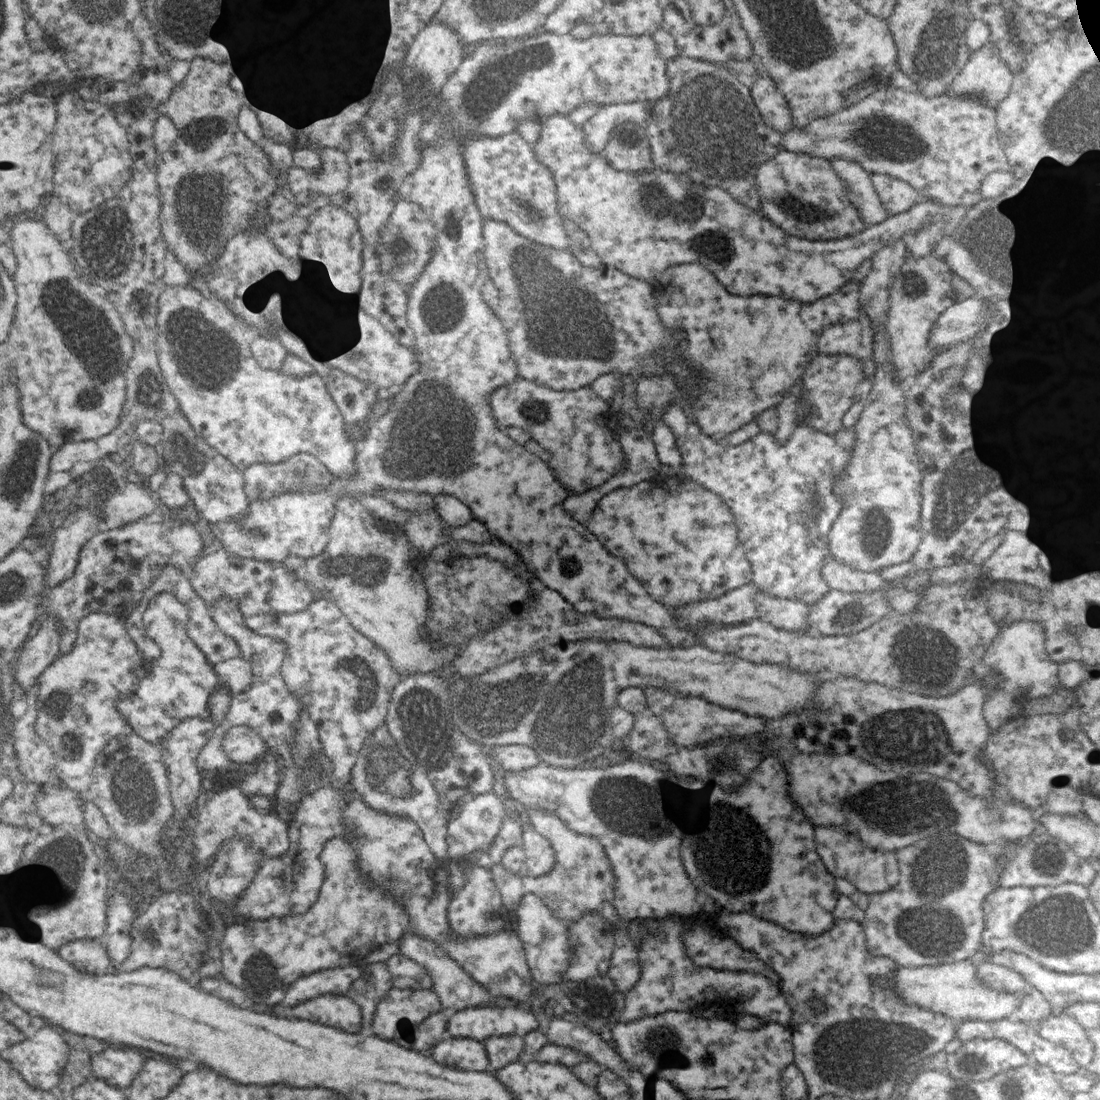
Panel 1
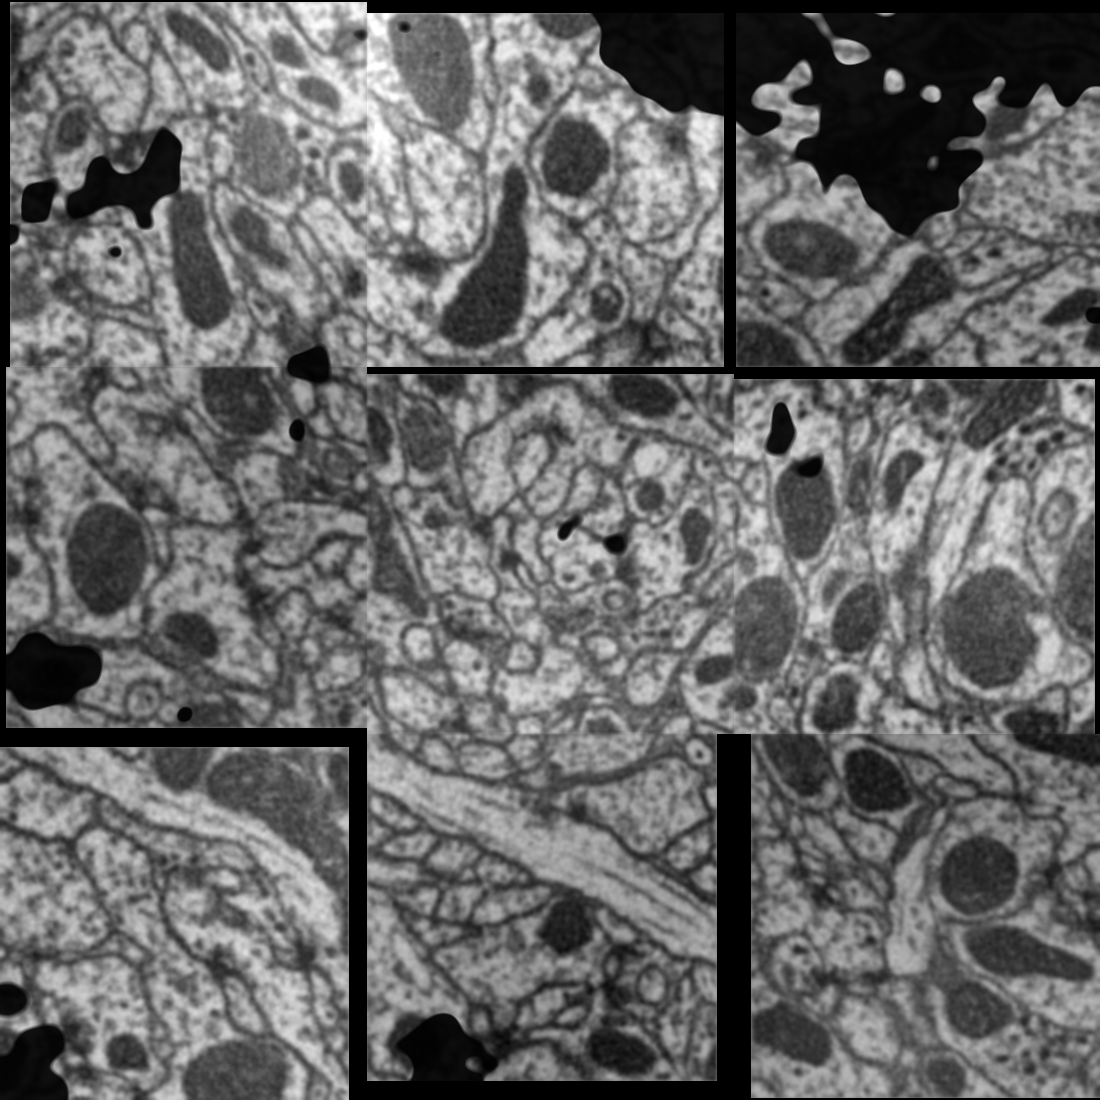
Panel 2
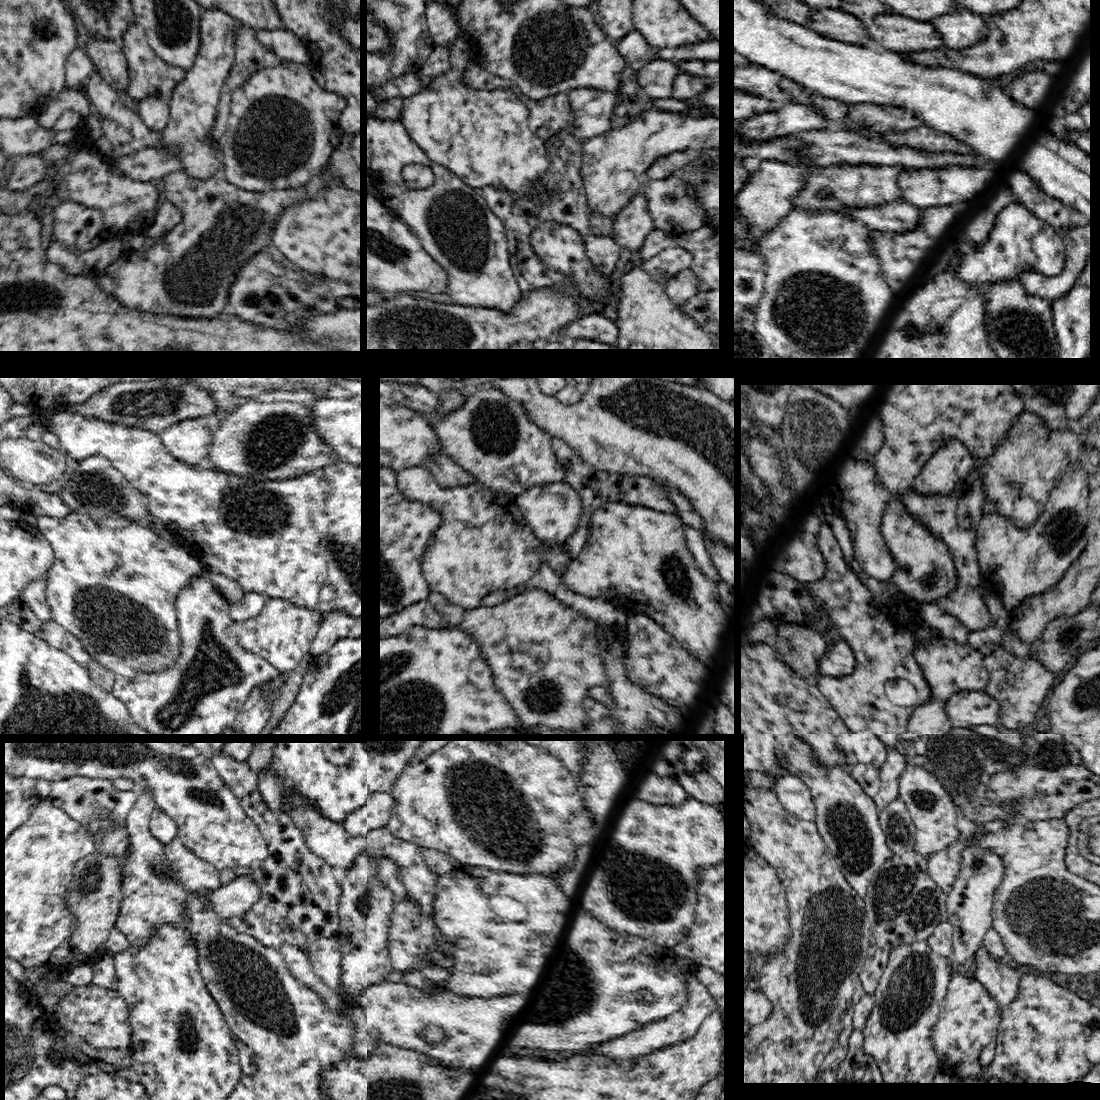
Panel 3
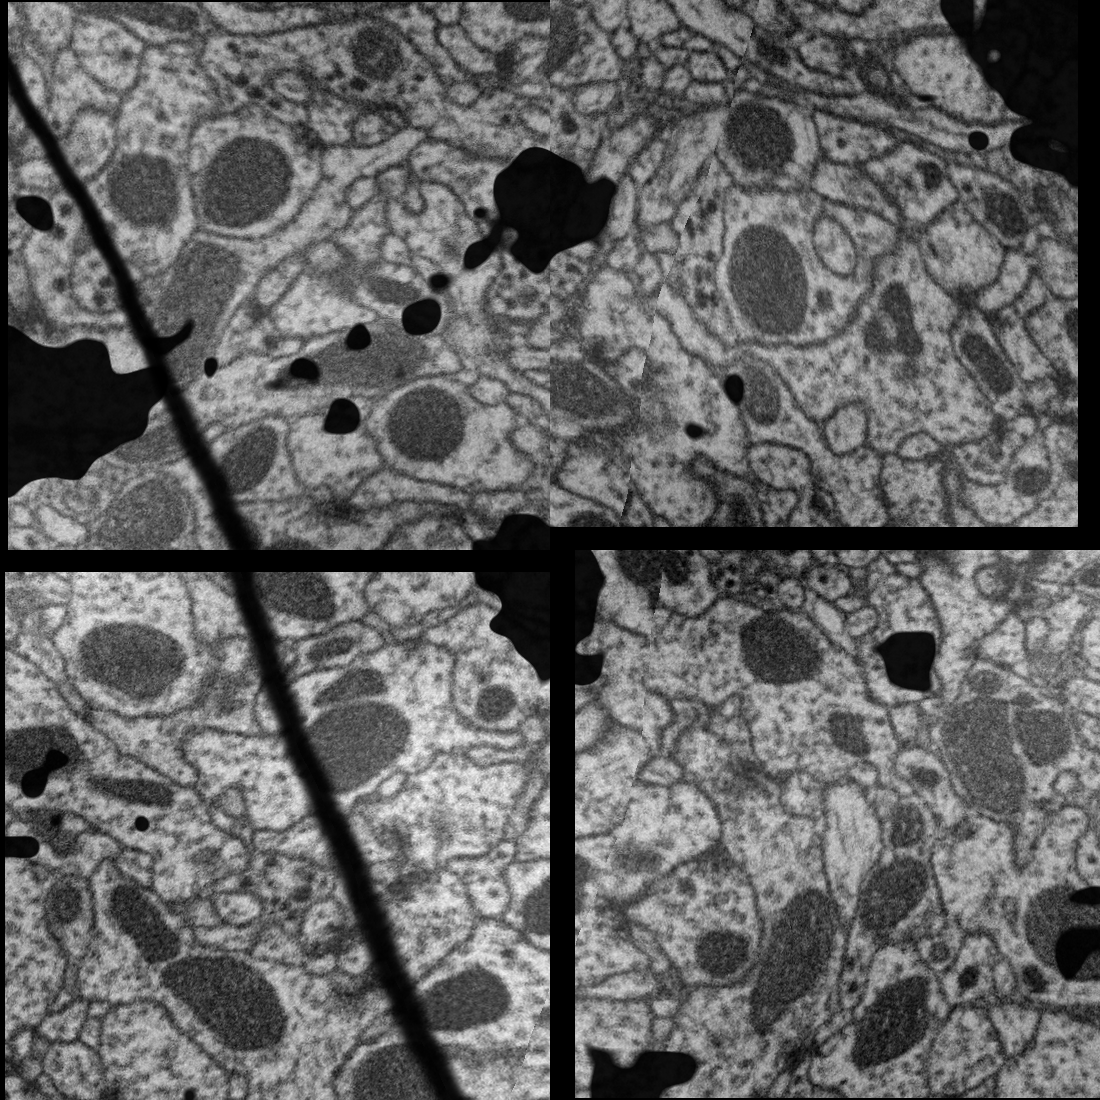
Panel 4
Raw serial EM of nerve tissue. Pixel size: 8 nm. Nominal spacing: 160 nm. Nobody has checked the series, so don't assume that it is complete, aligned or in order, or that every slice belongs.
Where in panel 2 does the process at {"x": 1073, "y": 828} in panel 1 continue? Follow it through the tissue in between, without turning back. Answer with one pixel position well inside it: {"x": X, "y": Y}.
{"x": 829, "y": 840}

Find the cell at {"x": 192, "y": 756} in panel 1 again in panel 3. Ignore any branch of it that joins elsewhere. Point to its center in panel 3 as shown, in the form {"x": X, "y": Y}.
{"x": 955, "y": 519}

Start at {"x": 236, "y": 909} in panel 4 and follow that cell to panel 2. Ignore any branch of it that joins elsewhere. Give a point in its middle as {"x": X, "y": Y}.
{"x": 222, "y": 151}

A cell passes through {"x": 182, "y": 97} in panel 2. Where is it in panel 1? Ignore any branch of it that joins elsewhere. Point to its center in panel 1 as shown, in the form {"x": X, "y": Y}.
{"x": 856, "y": 182}

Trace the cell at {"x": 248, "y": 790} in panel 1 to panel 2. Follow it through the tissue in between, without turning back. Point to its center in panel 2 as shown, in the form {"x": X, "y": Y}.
{"x": 530, "y": 456}

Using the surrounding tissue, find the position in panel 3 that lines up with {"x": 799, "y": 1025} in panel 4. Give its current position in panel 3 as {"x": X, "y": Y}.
{"x": 836, "y": 1006}

